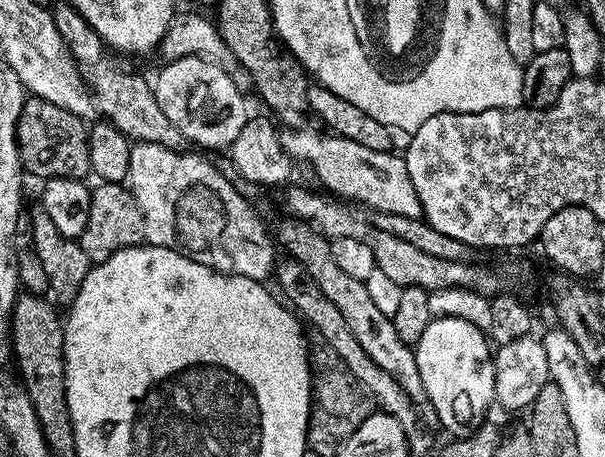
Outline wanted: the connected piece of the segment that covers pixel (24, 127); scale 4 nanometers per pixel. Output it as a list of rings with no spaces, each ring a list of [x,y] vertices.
[[[26,97],[17,121],[17,147],[24,173],[34,174],[40,180],[84,179],[90,173],[86,119],[67,112],[67,108],[59,108],[59,104],[51,104],[42,98]]]

